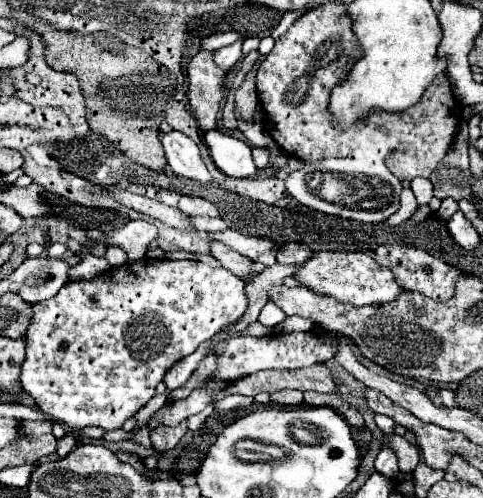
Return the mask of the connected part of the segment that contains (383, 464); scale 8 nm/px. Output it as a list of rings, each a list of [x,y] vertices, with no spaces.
[[[387,446],[381,448],[381,452],[375,458],[375,470],[381,472],[383,476],[387,476],[387,478],[393,478],[393,476],[399,474],[397,456],[395,456],[395,452],[391,448],[387,448]]]

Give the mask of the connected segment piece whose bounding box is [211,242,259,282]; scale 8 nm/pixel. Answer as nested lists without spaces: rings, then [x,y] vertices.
[[[211,242],[211,254],[221,262],[221,266],[229,268],[233,274],[237,274],[241,280],[251,282],[253,278],[257,278],[257,272],[251,272],[251,266],[255,264],[251,258],[245,258],[239,252],[229,250],[223,242]]]

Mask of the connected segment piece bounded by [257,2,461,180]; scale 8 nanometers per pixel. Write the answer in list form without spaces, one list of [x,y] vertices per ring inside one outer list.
[[[327,2],[297,18],[293,26],[279,40],[275,40],[273,50],[267,54],[267,60],[257,70],[257,94],[267,112],[265,130],[287,154],[301,158],[305,162],[317,162],[335,156],[335,158],[361,158],[368,164],[368,156],[372,156],[374,152],[387,152],[384,157],[385,165],[399,180],[413,180],[417,176],[429,178],[431,172],[437,168],[437,164],[449,152],[461,116],[459,114],[461,106],[453,96],[447,76],[439,74],[437,82],[433,82],[425,90],[423,100],[413,108],[399,114],[371,114],[363,122],[357,122],[349,132],[343,132],[333,126],[331,114],[327,112],[327,102],[331,88],[345,78],[347,70],[357,58],[361,58],[361,48],[351,32],[351,18],[347,16],[345,6]]]

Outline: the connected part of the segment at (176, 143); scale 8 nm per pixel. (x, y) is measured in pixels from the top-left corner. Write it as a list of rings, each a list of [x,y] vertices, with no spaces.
[[[169,132],[161,138],[161,142],[165,148],[167,164],[177,176],[191,178],[197,182],[213,182],[207,166],[201,160],[197,144],[189,136],[181,132]]]

